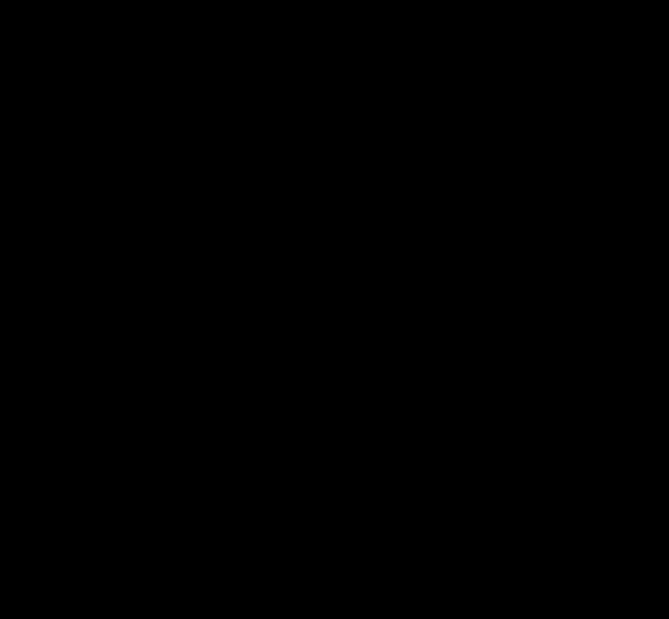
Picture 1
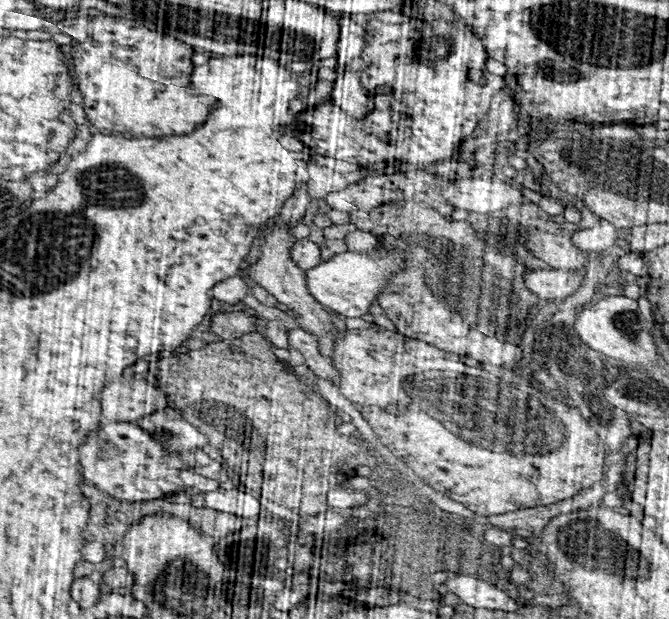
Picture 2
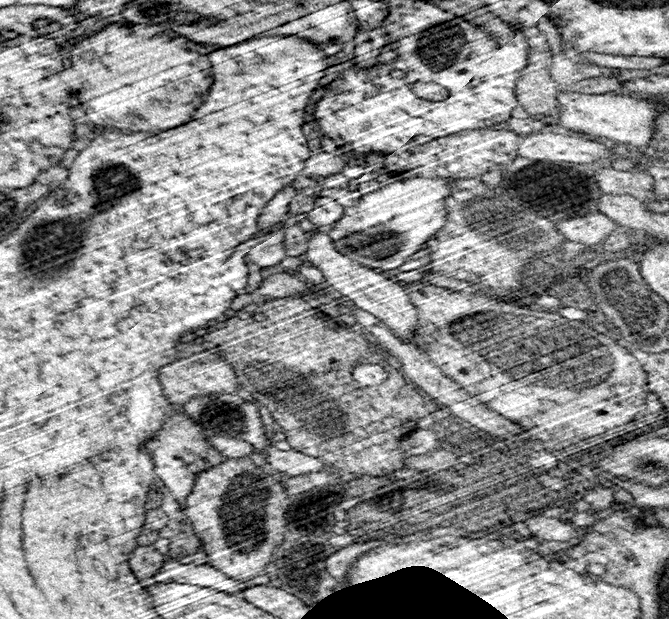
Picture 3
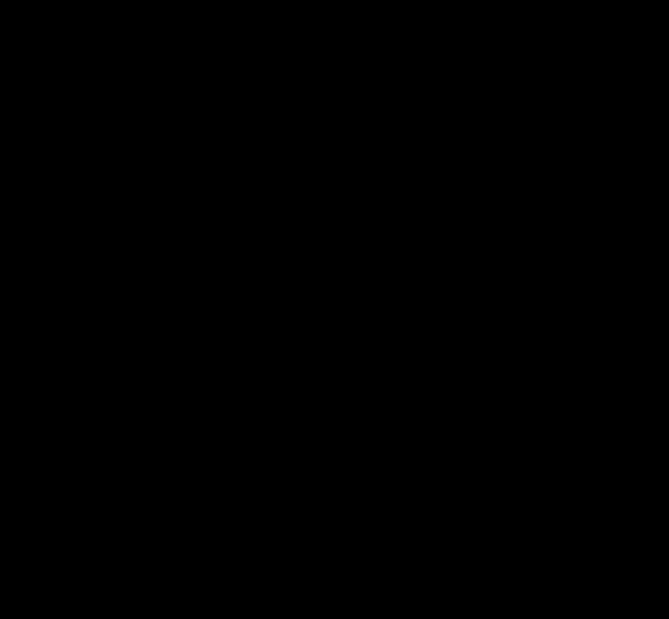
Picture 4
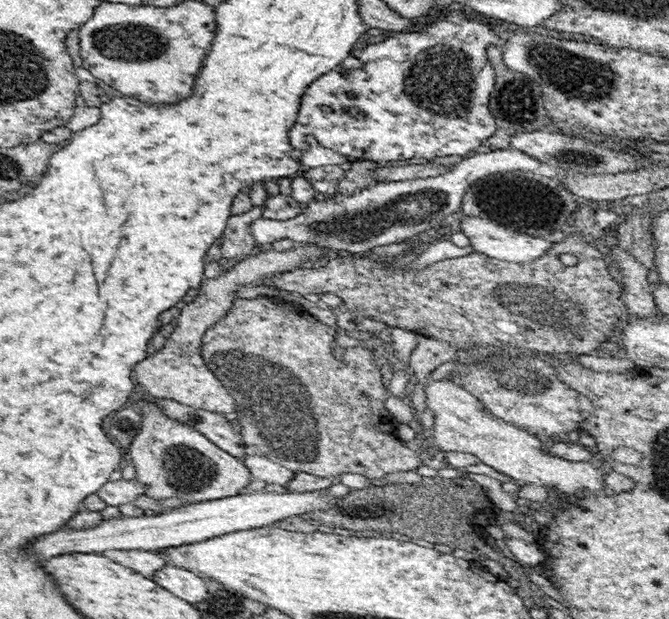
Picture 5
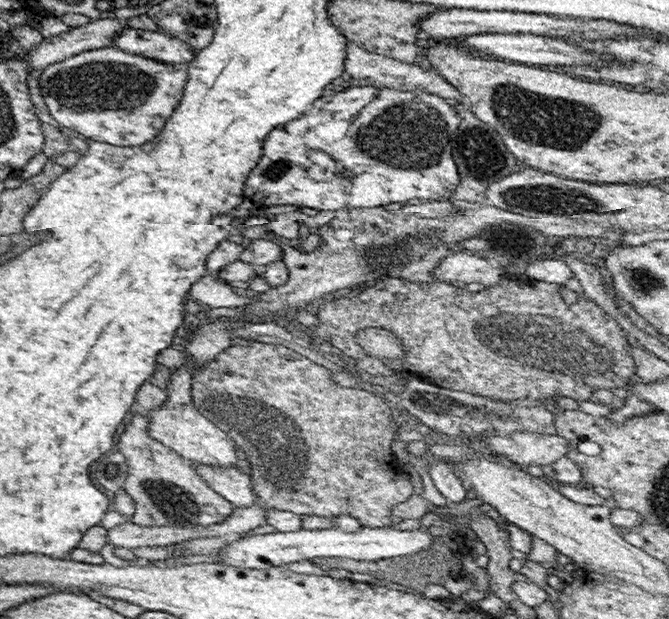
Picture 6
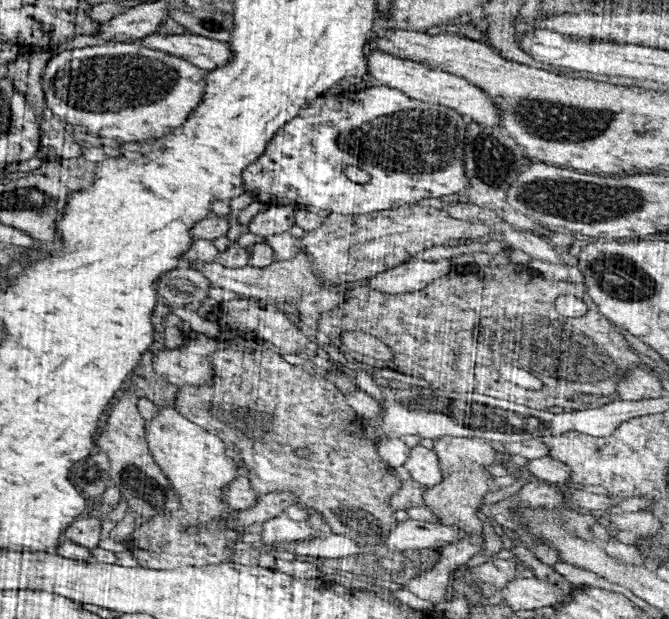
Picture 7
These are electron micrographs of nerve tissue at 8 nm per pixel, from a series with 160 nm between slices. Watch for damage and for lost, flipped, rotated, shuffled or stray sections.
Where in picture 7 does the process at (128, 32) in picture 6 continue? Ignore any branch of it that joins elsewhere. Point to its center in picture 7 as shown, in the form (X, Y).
(206, 54)

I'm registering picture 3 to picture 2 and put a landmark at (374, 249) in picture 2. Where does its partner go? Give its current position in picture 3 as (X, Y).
(402, 197)

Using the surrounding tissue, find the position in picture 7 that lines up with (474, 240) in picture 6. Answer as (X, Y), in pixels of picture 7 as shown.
(462, 241)

